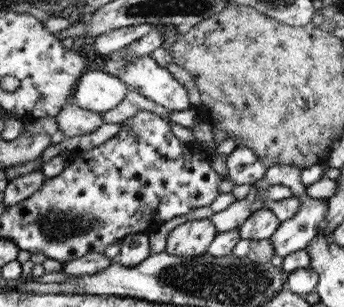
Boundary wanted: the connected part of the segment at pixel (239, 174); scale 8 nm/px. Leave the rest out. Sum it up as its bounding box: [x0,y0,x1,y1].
[223,146,266,186]

